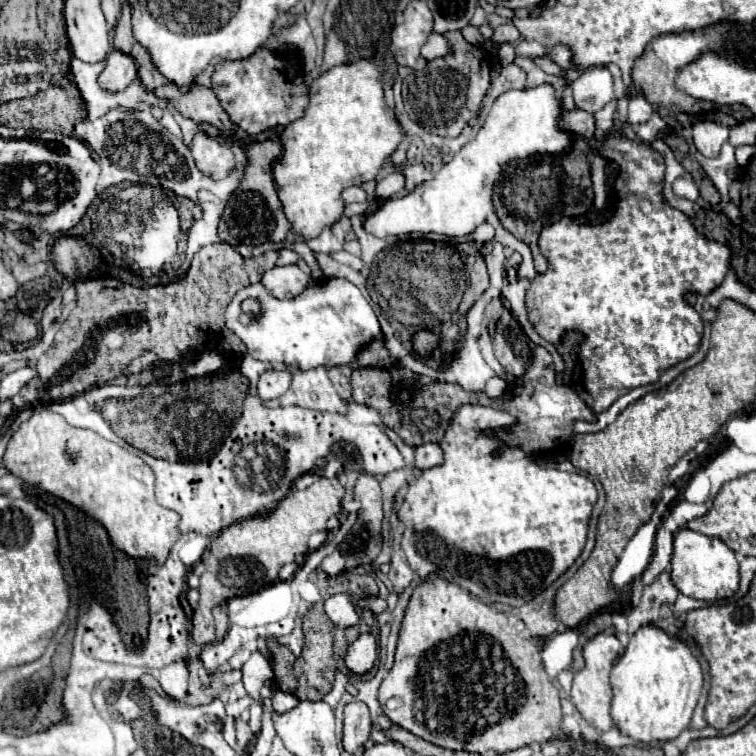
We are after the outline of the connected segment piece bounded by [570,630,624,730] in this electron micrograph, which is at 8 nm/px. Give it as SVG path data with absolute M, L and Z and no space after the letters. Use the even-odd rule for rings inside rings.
M604 630L600 634L596 634L594 638L590 638L584 648L584 668L580 672L576 672L574 682L572 682L572 702L578 708L578 712L598 730L608 730L614 728L612 716L610 716L610 702L612 702L612 686L610 686L610 670L614 666L614 660L618 656L624 654L624 646L620 644L620 640L614 636L612 630Z

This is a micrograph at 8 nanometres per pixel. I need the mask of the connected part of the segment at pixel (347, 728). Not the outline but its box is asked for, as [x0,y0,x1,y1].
[344,702,372,752]

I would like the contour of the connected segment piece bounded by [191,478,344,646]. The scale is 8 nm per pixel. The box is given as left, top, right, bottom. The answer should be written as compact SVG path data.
M320 478L312 486L296 490L292 496L280 500L270 514L248 518L224 528L216 540L212 540L208 554L204 556L206 572L200 576L200 599L191 618L193 642L203 646L214 641L212 608L216 604L222 604L234 596L260 592L278 582L280 568L288 562L294 562L298 554L306 554L310 536L318 530L324 530L330 516L342 512L342 496L344 486L338 478Z

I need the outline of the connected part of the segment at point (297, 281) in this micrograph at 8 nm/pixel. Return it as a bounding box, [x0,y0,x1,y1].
[262,264,308,300]

